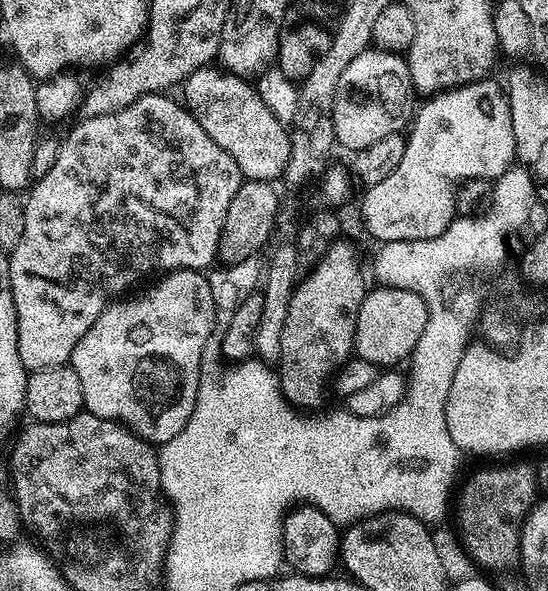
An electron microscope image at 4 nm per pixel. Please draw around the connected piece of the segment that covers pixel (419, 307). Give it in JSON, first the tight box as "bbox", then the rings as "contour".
{"bbox":[354,286,428,366],"contour":[[[376,286],[365,291],[362,306],[358,310],[358,322],[354,334],[354,352],[357,357],[379,366],[400,366],[411,357],[418,338],[426,330],[428,307],[417,292],[401,288]]]}

